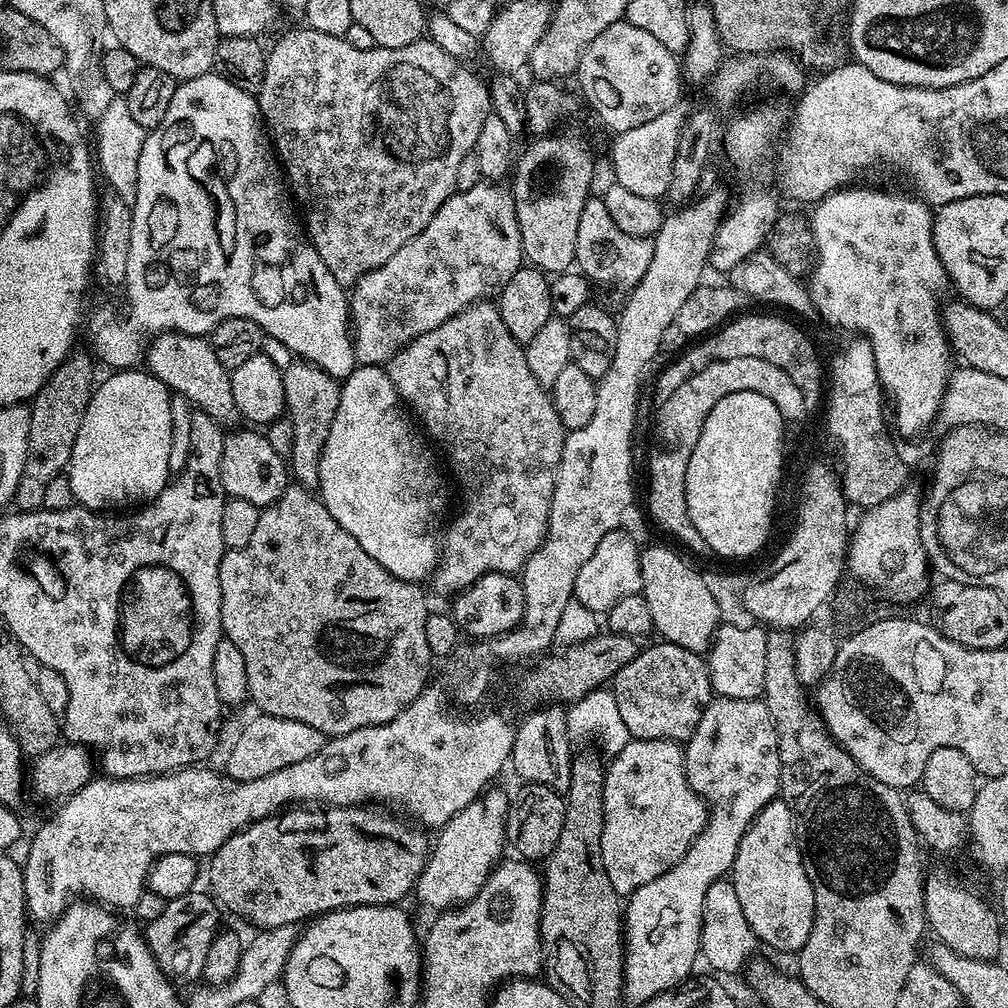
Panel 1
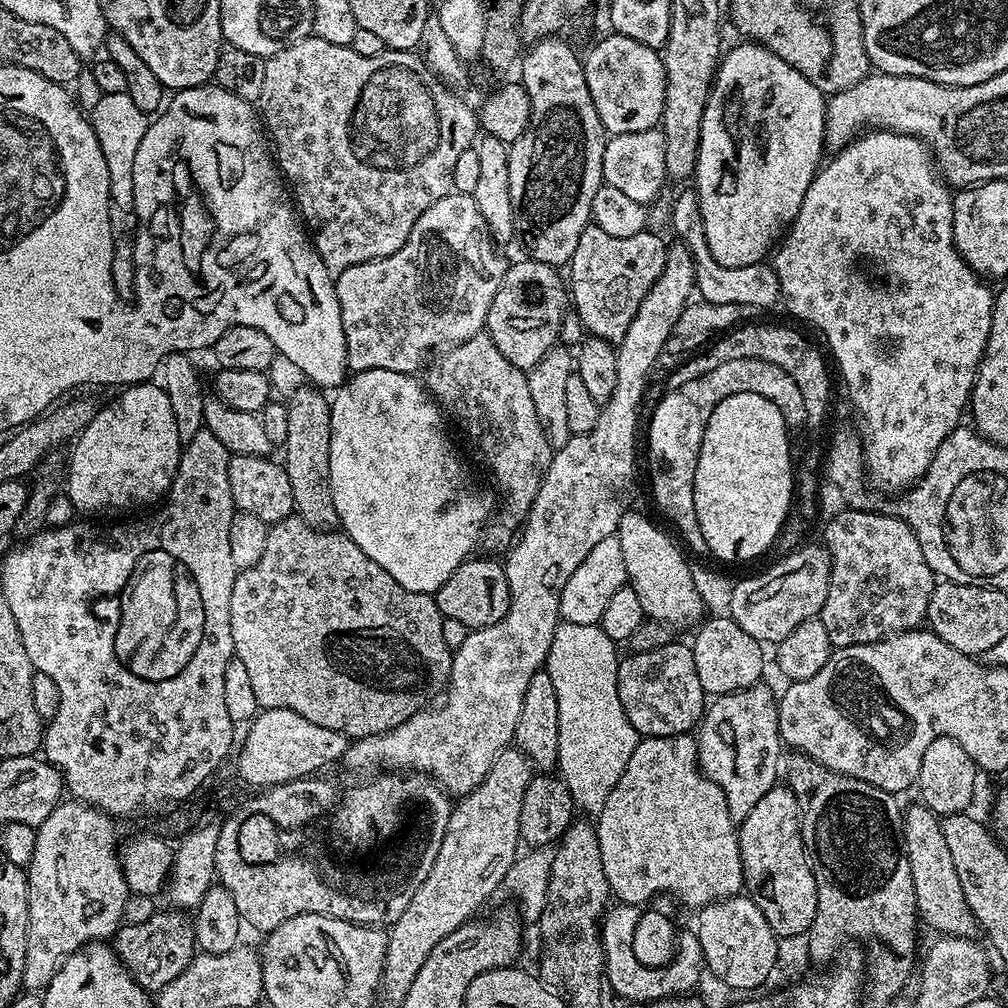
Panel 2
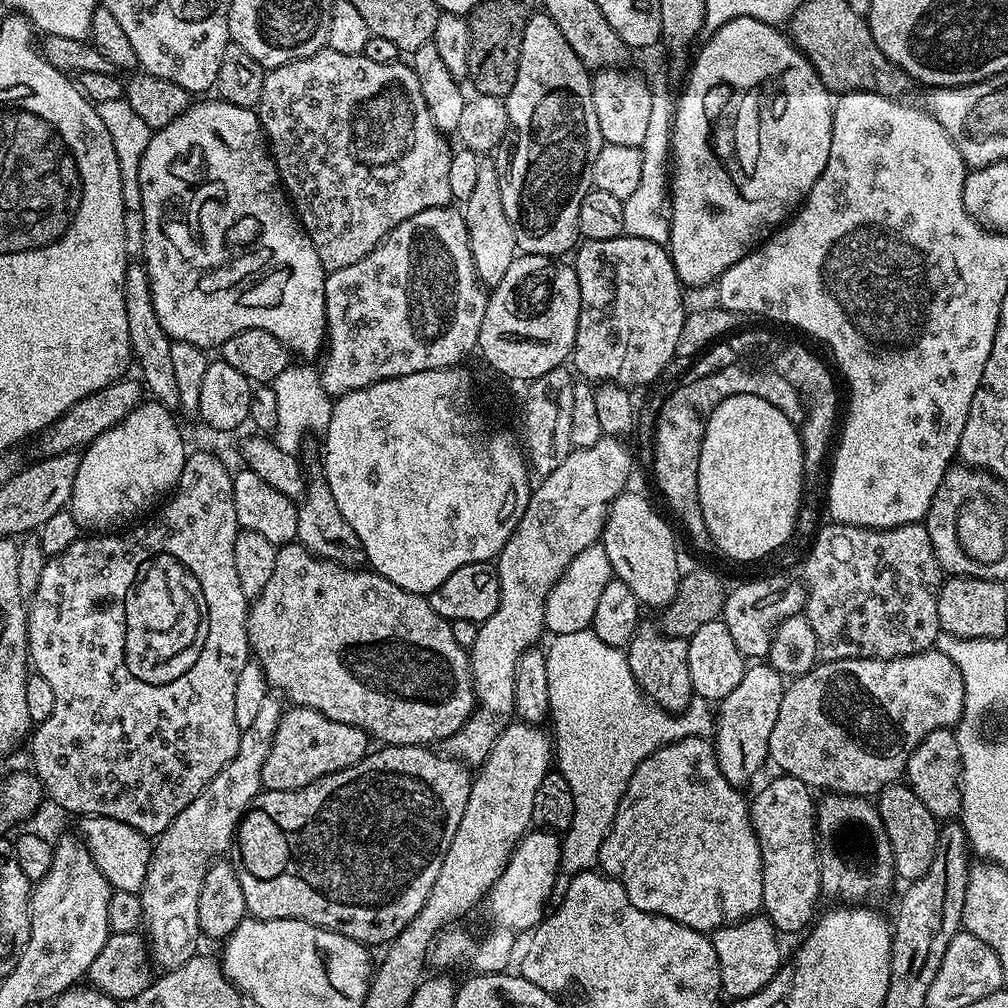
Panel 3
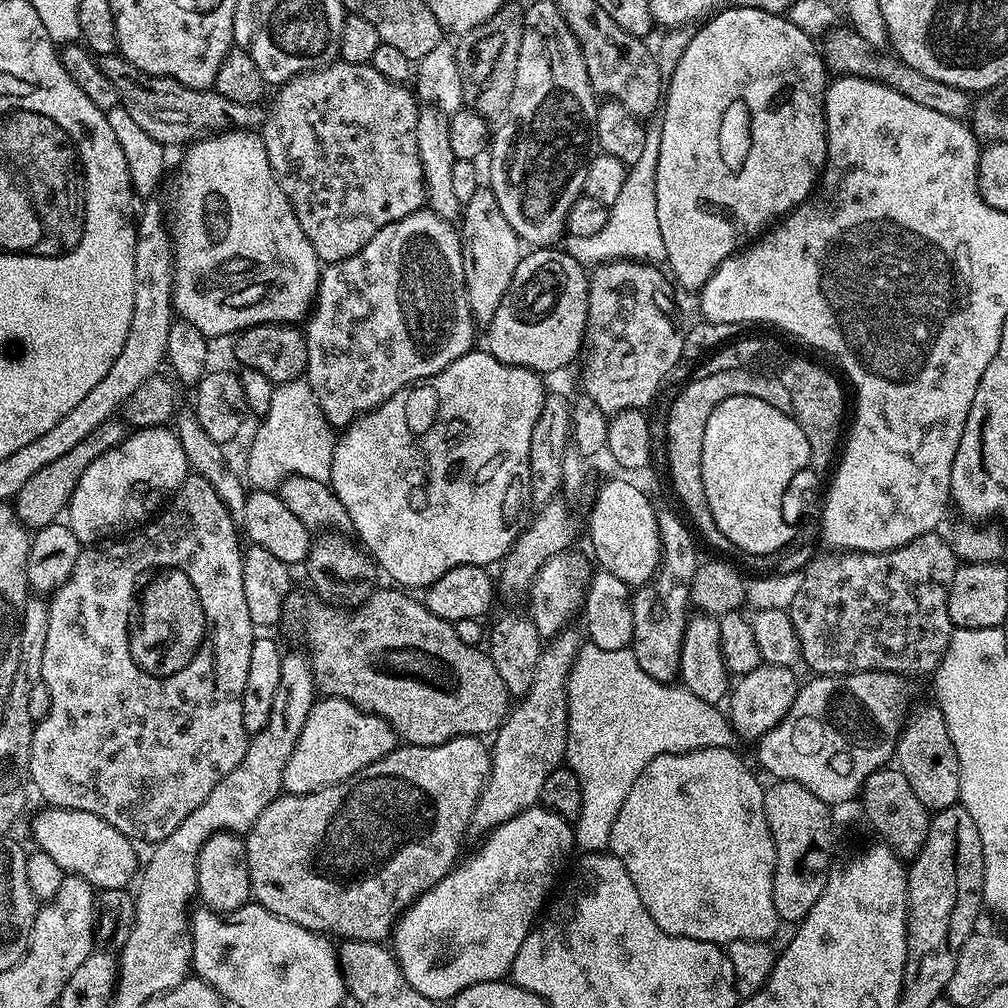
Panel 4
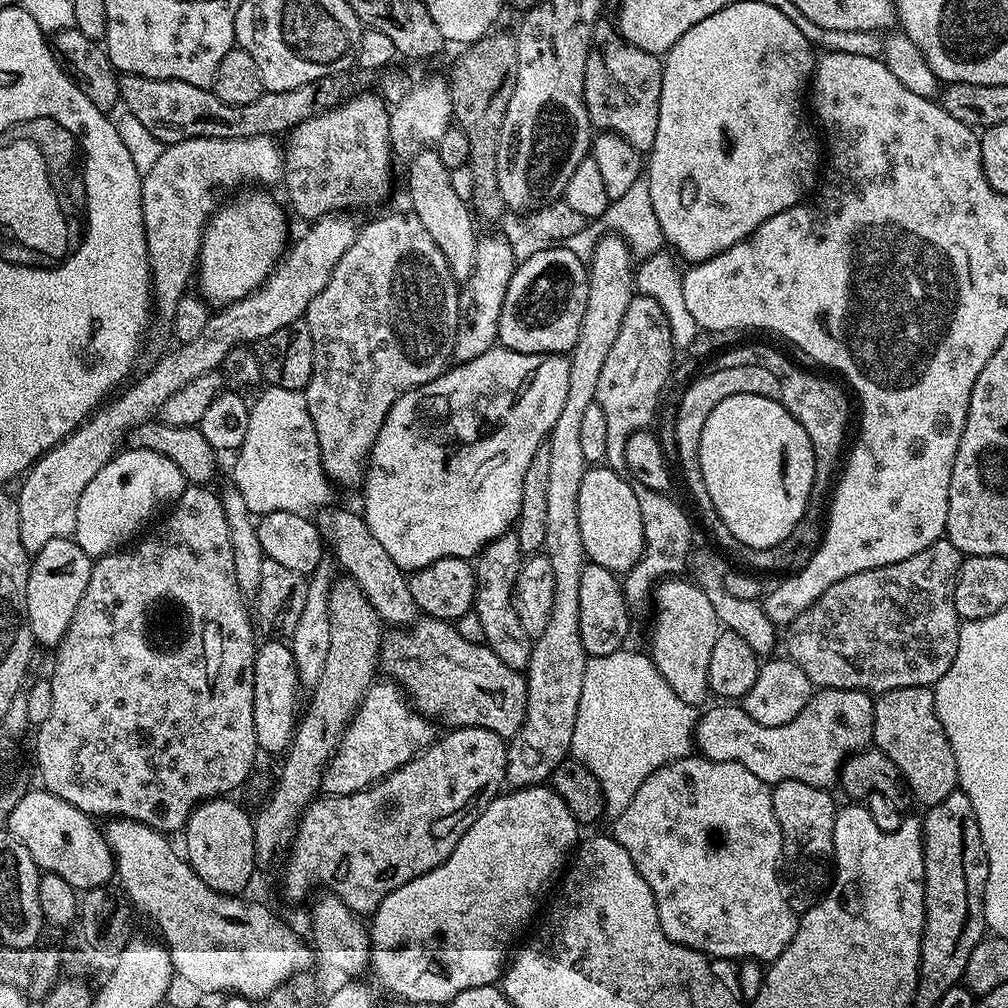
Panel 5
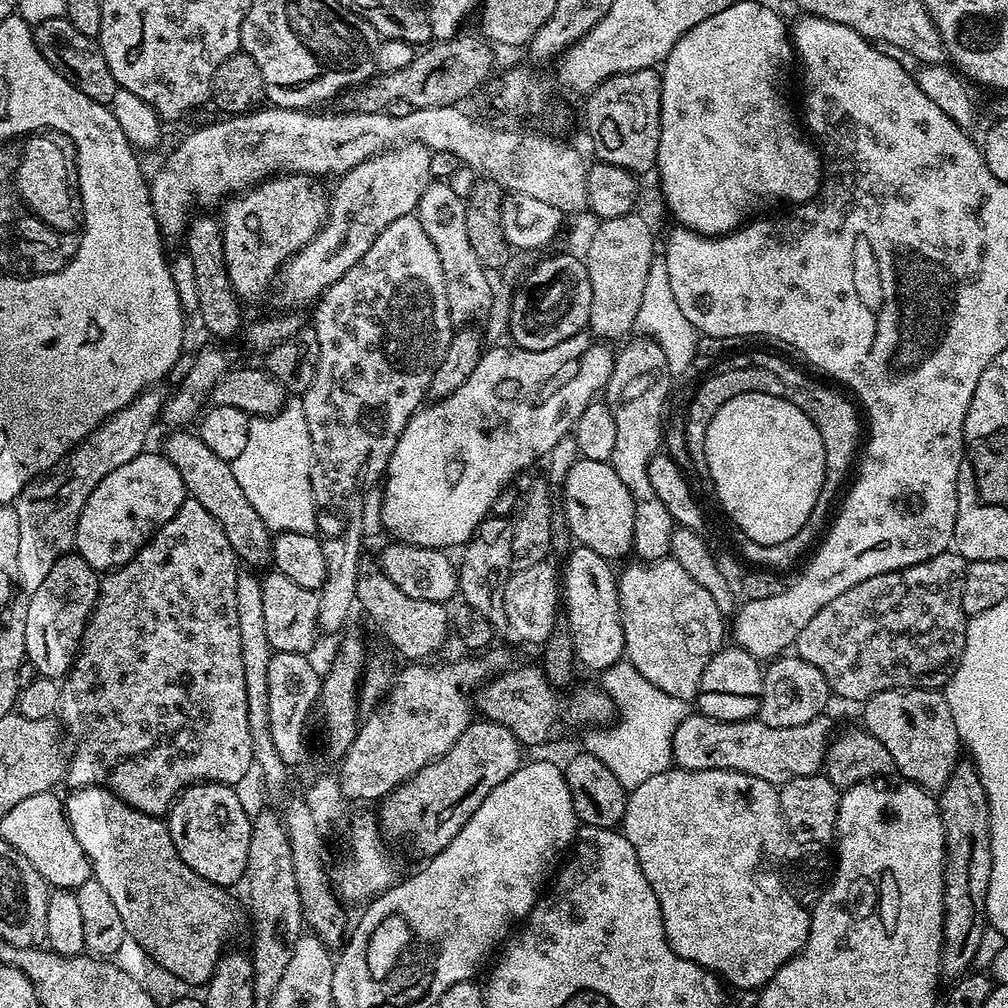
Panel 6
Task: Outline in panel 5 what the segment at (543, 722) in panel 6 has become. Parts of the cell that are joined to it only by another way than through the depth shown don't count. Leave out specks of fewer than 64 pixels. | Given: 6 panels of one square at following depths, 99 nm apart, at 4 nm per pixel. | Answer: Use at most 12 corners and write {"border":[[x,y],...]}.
{"border":[[455,623],[387,633],[379,663],[449,729],[515,736],[528,681]]}

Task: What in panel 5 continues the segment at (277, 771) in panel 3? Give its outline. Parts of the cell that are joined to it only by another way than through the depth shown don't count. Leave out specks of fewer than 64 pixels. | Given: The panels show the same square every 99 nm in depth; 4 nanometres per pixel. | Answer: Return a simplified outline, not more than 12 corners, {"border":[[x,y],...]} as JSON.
{"border":[[395,682],[373,683],[324,770],[354,794],[433,743]]}

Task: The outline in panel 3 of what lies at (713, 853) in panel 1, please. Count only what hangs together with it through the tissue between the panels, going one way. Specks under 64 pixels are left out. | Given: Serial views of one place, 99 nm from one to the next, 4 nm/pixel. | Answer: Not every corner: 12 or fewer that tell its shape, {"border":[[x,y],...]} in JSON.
{"border":[[767,662],[719,701],[714,747],[731,784],[769,763],[786,687]]}

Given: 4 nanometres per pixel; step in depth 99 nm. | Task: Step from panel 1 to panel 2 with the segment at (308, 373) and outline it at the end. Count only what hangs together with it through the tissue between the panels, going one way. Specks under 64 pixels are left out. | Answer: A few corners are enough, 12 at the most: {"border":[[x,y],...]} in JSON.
{"border":[[301,386],[287,401],[282,463],[294,512],[340,523],[330,490],[329,397]]}

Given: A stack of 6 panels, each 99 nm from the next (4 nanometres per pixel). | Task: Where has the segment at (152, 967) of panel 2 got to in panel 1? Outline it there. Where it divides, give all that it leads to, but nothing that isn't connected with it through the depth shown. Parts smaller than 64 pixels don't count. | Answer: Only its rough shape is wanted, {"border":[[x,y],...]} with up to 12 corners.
{"border":[[193,890],[143,929],[165,976],[201,979],[222,928],[217,901]]}

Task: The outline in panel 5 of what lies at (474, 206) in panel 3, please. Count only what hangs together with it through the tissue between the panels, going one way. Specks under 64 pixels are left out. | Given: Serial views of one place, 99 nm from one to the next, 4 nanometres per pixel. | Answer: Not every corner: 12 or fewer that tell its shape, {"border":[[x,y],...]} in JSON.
{"border":[[481,235],[463,285],[452,360],[497,347],[518,255]]}

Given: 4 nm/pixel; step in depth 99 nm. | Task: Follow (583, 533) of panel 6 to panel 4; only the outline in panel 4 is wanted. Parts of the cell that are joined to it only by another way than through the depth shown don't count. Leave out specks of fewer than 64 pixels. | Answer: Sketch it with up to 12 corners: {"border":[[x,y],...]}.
{"border":[[608,480],[588,516],[595,563],[630,586],[660,565],[657,511]]}

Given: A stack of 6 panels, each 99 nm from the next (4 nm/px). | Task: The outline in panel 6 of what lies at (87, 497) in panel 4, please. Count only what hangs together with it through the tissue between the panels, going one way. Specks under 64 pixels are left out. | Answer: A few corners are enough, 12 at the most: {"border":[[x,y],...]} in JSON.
{"border":[[145,450],[94,486],[75,551],[121,568],[174,518],[186,491]]}

